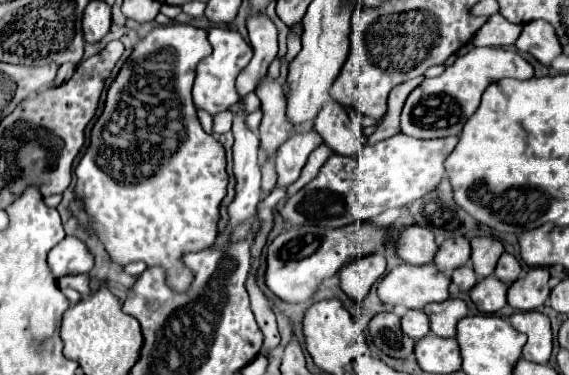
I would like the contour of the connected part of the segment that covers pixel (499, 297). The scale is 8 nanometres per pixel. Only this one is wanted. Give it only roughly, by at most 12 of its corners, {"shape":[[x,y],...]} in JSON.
{"shape":[[495,276],[469,290],[477,310],[485,314],[507,304],[507,284]]}

